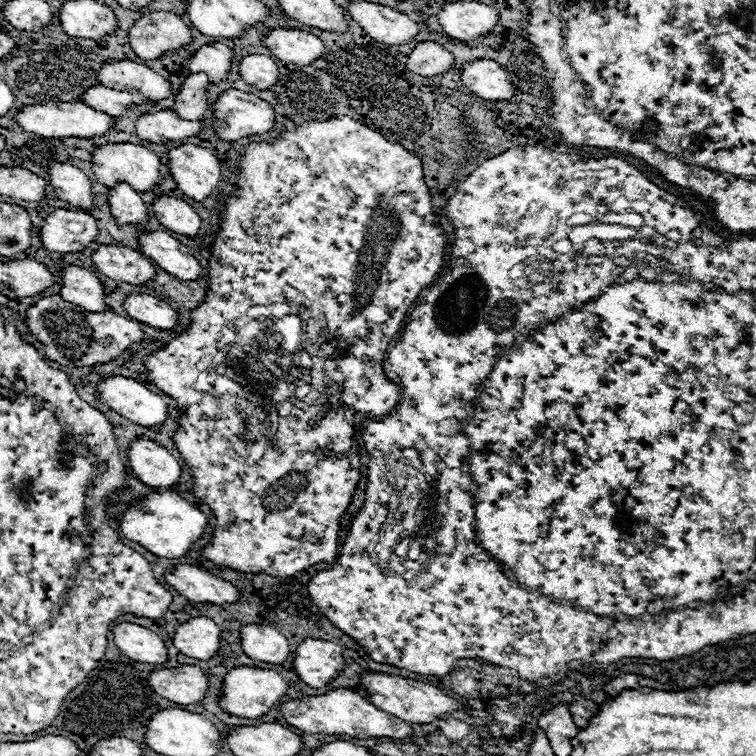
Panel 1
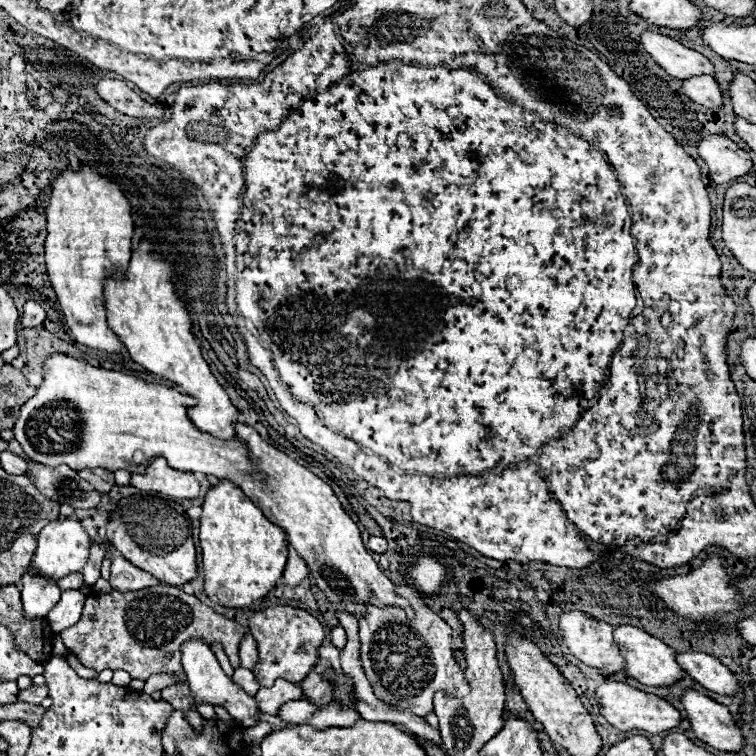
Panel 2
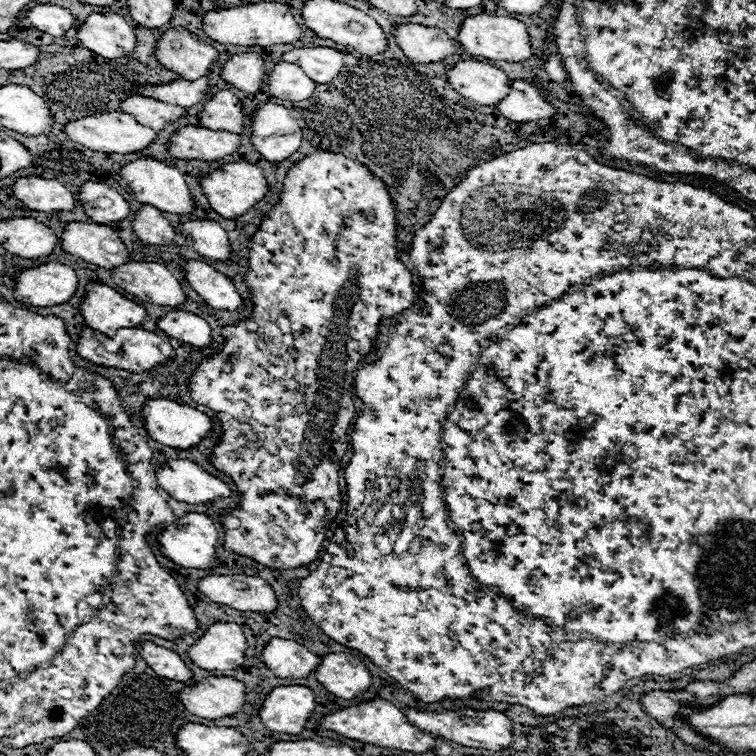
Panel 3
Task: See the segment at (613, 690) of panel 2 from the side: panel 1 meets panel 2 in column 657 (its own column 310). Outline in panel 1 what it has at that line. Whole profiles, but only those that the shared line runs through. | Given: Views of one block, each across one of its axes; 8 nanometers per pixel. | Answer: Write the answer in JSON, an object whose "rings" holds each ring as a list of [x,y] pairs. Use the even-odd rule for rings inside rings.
{"rings":[[[336,688],[320,696],[298,696],[280,704],[282,718],[294,728],[306,734],[346,734],[352,738],[408,738],[412,734],[410,724],[376,708],[370,700],[348,688]]]}

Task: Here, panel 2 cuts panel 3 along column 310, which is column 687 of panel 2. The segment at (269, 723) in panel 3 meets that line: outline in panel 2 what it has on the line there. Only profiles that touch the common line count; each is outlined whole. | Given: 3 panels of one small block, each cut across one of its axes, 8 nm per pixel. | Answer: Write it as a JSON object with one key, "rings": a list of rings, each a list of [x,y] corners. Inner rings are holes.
{"rings":[[[686,690],[682,696],[682,706],[690,718],[694,734],[702,742],[722,752],[744,750],[746,742],[742,730],[724,704],[718,704],[700,692]]]}

